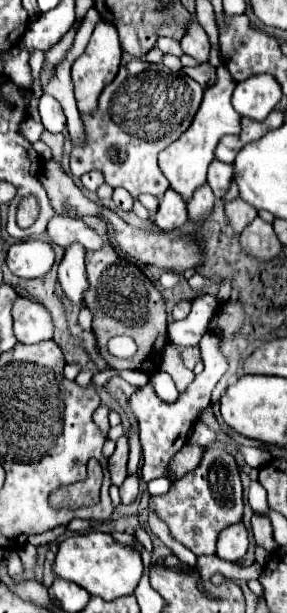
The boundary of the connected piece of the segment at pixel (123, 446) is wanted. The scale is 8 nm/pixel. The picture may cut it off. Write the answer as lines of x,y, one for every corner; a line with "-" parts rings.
121,436
117,440
117,448
115,448
113,456
109,458
109,472
111,472
111,480
115,486
121,486
127,476
127,454
129,454
127,436

